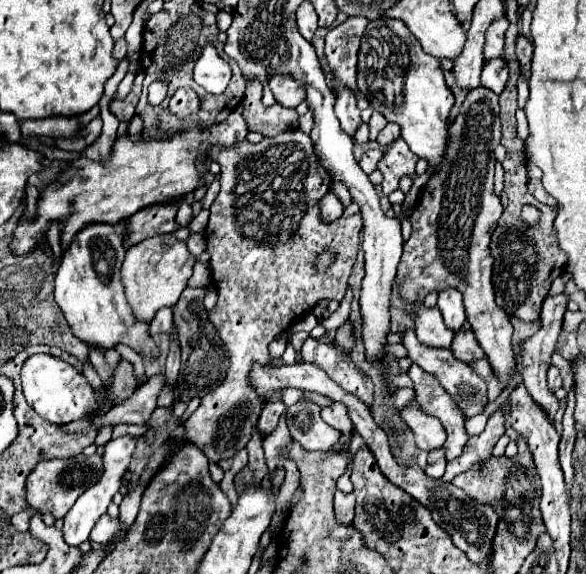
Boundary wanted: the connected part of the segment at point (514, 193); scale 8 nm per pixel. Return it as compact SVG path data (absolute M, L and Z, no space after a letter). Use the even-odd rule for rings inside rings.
M509 81L505 91L499 97L501 105L501 145L507 149L507 157L503 161L505 169L505 189L501 193L501 205L503 215L499 219L499 225L495 233L491 235L491 255L495 259L493 263L493 289L495 289L495 301L501 309L505 309L507 315L515 315L521 321L533 323L539 319L543 299L547 297L551 283L555 277L559 277L565 271L567 265L567 253L559 247L557 231L553 227L555 221L555 209L539 203L529 191L527 191L527 155L525 155L525 143L517 137L515 131L515 111L517 111L517 87L515 81ZM533 205L541 211L541 217L535 227L527 227L521 219L521 207Z

